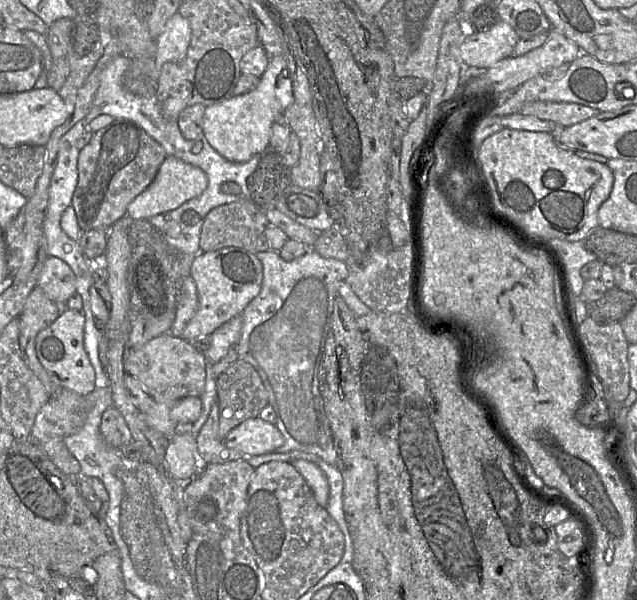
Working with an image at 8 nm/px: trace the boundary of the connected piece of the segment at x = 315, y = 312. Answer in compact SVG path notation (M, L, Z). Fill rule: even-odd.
M308 249L303 256L289 262L273 250L259 252L256 256L263 267L262 285L259 294L241 313L241 336L237 343L238 359L255 368L268 393L269 405L276 415L275 426L284 437L284 444L276 453L303 451L318 456L330 465L336 465L334 440L318 387L318 372L330 330L334 302L337 297L341 297L348 308L358 316L367 315L372 310L358 298L347 282L348 268L343 261L324 258L313 249Z

